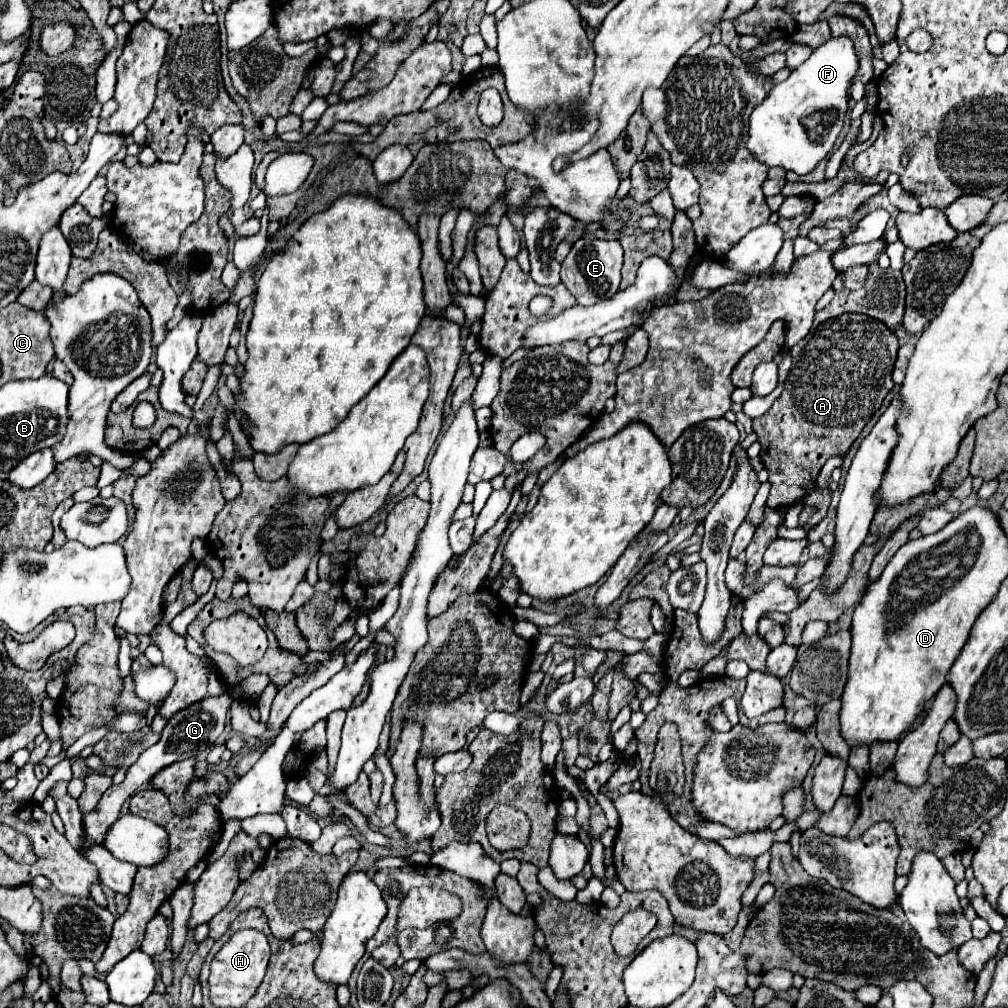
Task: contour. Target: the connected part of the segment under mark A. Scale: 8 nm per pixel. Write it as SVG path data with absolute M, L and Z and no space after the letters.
M842 314L838 318L830 318L826 322L822 322L818 328L814 328L806 338L802 338L802 342L798 342L796 346L790 348L790 354L792 354L792 368L788 372L788 378L786 378L786 384L784 384L784 392L780 394L780 398L776 398L776 402L772 404L772 408L760 416L760 418L754 418L754 432L758 434L758 442L762 444L762 462L766 466L766 470L770 472L770 484L772 484L772 490L770 490L770 496L768 496L768 504L772 506L772 509L788 508L797 502L804 502L806 496L810 492L814 492L816 488L816 478L818 478L818 472L820 468L824 466L824 462L832 456L844 456L852 442L860 436L862 428L868 424L868 420L874 416L874 412L882 406L886 394L892 390L894 382L892 382L892 368L894 368L894 362L896 362L896 352L898 352L898 338L896 334L882 322L874 320L874 318L864 318L864 314Z

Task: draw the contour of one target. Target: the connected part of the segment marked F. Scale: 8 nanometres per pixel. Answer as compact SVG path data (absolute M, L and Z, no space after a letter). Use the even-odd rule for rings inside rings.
M832 36L822 46L814 48L810 58L800 64L788 80L776 84L766 100L752 112L748 150L768 166L784 166L800 176L808 174L832 150L834 140L842 130L844 114L848 110L848 90L858 78L858 68L860 60L852 38ZM816 112L822 114L824 132L812 138L804 120Z

